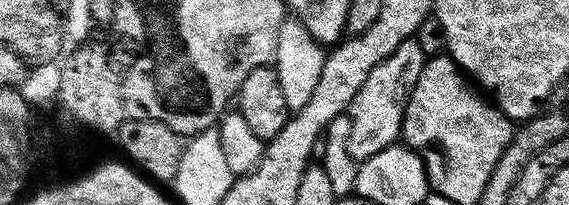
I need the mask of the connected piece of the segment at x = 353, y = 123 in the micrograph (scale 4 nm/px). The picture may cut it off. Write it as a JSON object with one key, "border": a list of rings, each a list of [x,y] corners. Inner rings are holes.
{"border":[[[413,37],[402,41],[386,61],[370,69],[370,77],[366,77],[346,112],[350,117],[348,152],[352,159],[363,161],[374,157],[374,153],[382,153],[382,149],[393,146],[401,138],[406,101],[414,89],[414,81],[418,81],[418,73],[422,73],[425,58],[424,50]]]}

